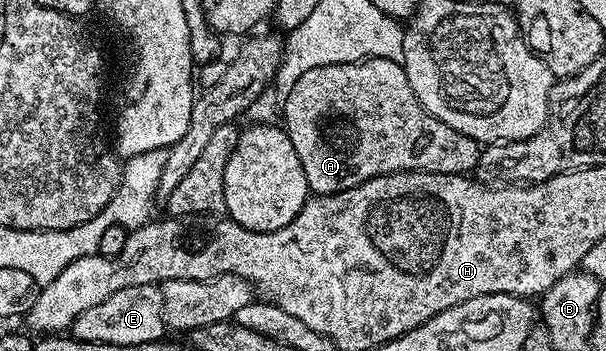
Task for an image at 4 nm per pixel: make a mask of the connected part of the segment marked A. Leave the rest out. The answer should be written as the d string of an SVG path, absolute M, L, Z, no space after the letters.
M368 57L363 61L338 63L332 66L315 67L307 71L294 83L294 89L288 98L282 103L282 125L288 130L290 143L294 143L294 151L298 151L298 159L302 159L302 171L306 171L306 183L313 194L341 193L350 187L358 187L375 177L381 177L387 173L407 173L415 171L418 173L458 173L468 175L476 168L480 161L481 146L474 139L462 135L462 131L454 131L454 127L446 127L434 115L430 115L422 107L422 103L414 95L410 87L410 79L406 79L406 71L403 64L384 58Z

